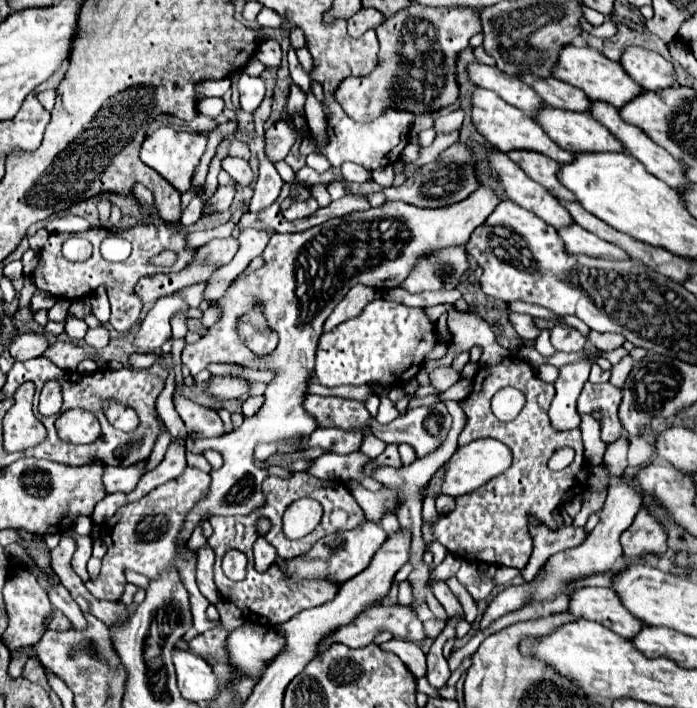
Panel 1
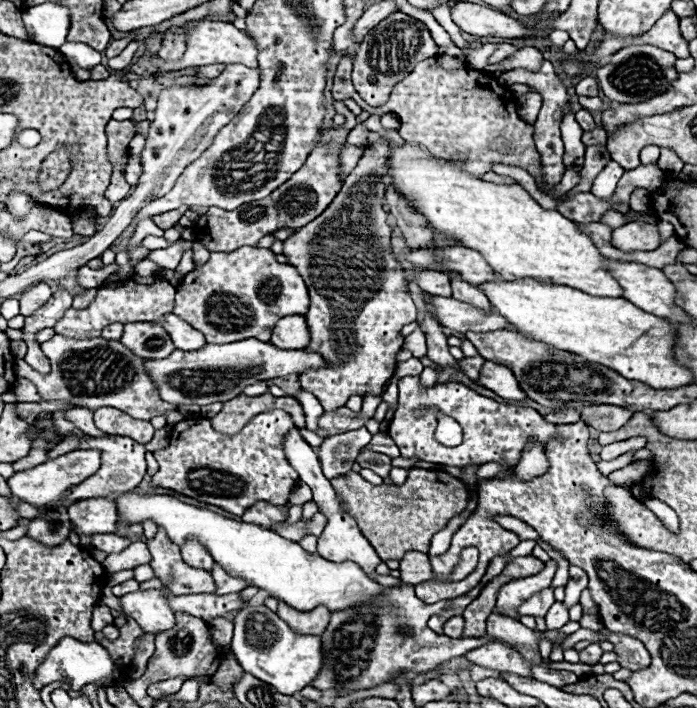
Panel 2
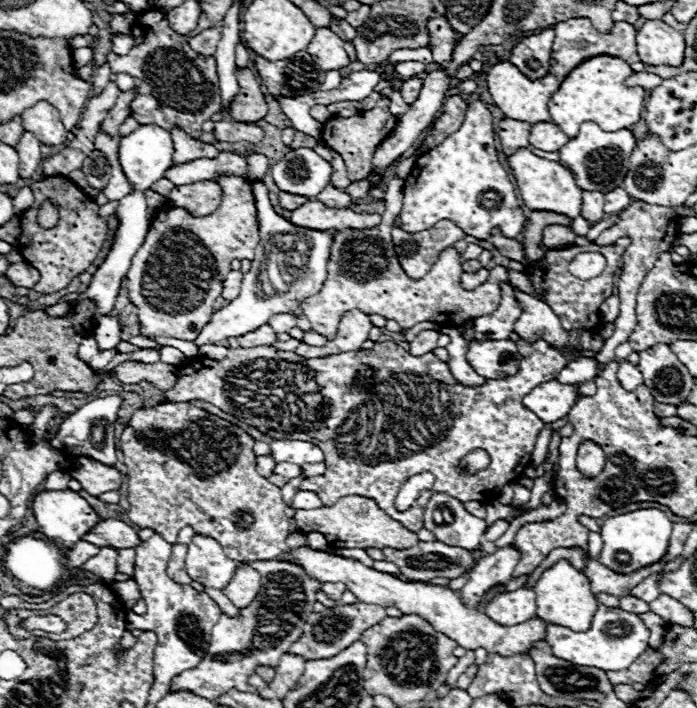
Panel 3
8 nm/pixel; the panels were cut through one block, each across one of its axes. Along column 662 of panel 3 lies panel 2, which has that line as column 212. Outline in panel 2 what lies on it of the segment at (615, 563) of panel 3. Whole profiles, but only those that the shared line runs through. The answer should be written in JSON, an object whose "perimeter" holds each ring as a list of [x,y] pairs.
{"perimeter":[[[124,492],[116,498],[120,520],[144,522],[146,518],[154,520],[158,526],[164,526],[174,544],[182,546],[188,536],[196,536],[212,554],[214,562],[222,564],[226,572],[244,578],[250,586],[258,586],[268,594],[276,596],[288,606],[310,612],[316,606],[324,604],[330,612],[344,610],[354,604],[378,596],[382,586],[370,580],[354,562],[330,562],[318,554],[306,552],[300,544],[280,538],[276,532],[248,524],[234,522],[210,510],[200,510],[190,504],[176,500],[174,496],[164,494],[134,494]]]}

